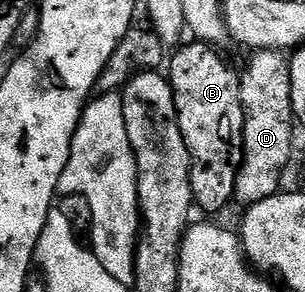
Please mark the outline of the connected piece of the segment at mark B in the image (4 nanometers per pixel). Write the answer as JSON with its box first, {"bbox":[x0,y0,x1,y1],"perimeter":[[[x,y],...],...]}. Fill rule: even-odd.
{"bbox":[168,44,244,213],"perimeter":[[[183,44],[168,61],[168,80],[174,92],[178,126],[190,152],[190,186],[194,205],[206,213],[218,213],[234,201],[236,175],[242,162],[244,107],[239,74],[221,57],[215,46]]]}

